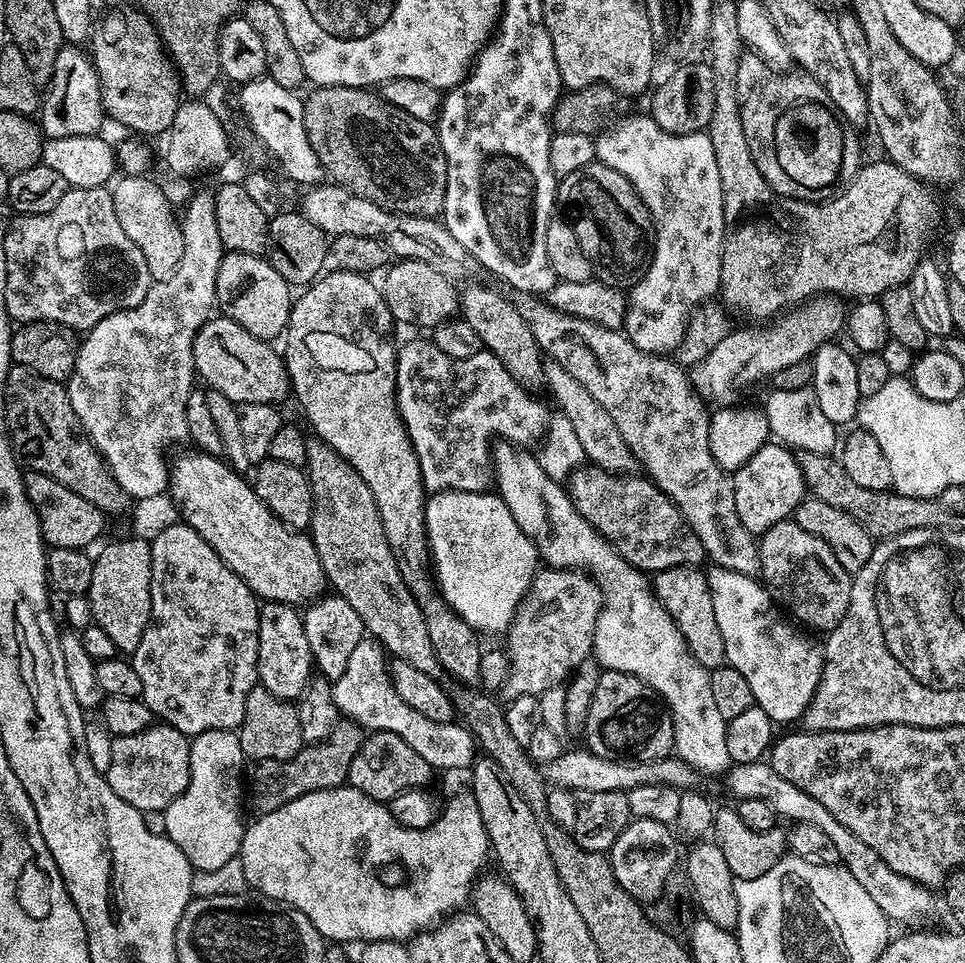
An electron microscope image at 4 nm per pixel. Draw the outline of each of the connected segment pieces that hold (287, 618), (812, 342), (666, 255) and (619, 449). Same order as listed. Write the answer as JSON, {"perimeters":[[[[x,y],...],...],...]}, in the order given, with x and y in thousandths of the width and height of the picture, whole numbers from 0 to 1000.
{"perimeters":[[[[287,623],[269,627],[269,649],[267,650],[267,696],[268,709],[280,721],[299,729],[310,728],[320,706],[325,702],[321,667],[317,667],[315,641],[302,627]]],[[[859,306],[834,314],[793,335],[782,345],[779,341],[759,343],[754,349],[736,363],[736,368],[715,382],[717,404],[721,410],[737,417],[762,403],[771,403],[774,399],[795,396],[806,384],[823,380],[823,376],[834,376],[846,366],[848,359],[865,354],[866,349],[876,344],[877,320],[869,310]]],[[[672,118],[653,120],[640,126],[635,133],[629,133],[617,142],[618,166],[632,172],[632,177],[640,177],[640,181],[649,185],[649,189],[667,211],[678,238],[678,256],[674,262],[672,277],[667,279],[666,287],[654,296],[649,307],[645,344],[657,359],[661,359],[661,363],[677,368],[696,368],[709,352],[709,343],[717,325],[731,314],[737,313],[746,301],[750,215],[748,185],[744,185],[740,152],[736,152],[733,136],[706,141],[690,139],[690,135],[683,133]]],[[[565,373],[562,378],[562,395],[565,400],[568,398],[568,403],[576,414],[575,423],[582,430],[587,430],[587,434],[591,434],[591,442],[595,442],[595,451],[603,462],[606,475],[612,481],[629,490],[644,492],[654,491],[660,485],[653,463],[649,463],[645,451],[640,451],[640,442],[636,442],[636,434],[632,434],[632,430],[628,430],[628,426],[624,426],[620,417],[616,417],[607,401],[603,401],[603,397],[595,393],[595,388],[591,388],[577,374]]]]}

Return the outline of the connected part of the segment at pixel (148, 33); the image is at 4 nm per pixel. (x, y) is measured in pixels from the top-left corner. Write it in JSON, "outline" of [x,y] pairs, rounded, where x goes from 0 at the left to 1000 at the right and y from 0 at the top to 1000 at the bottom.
{"outline":[[[141,6],[114,13],[98,26],[94,46],[109,117],[133,133],[128,135],[149,143],[173,138],[189,107],[189,84],[153,16]]]}

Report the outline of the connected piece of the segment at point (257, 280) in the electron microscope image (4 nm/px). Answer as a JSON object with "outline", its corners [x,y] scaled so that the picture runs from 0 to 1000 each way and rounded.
{"outline":[[[233,261],[226,276],[224,314],[231,327],[247,334],[247,339],[259,343],[263,351],[282,355],[286,348],[287,352],[297,342],[305,303],[274,266]]]}

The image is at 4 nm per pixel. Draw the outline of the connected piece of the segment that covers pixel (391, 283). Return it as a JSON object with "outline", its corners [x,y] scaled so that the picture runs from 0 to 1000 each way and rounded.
{"outline":[[[418,268],[411,269],[397,283],[398,295],[396,291],[396,302],[398,305],[398,313],[404,322],[407,333],[411,337],[415,336],[432,336],[435,341],[447,343],[460,332],[467,332],[474,327],[475,324],[475,303],[470,298],[468,300],[469,292],[461,287],[456,279],[451,278],[441,270],[421,270]]]}

